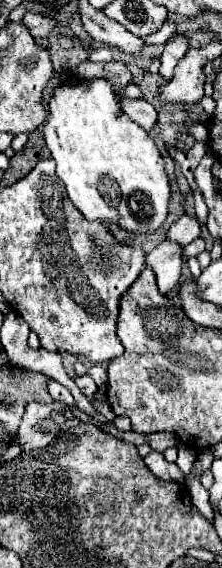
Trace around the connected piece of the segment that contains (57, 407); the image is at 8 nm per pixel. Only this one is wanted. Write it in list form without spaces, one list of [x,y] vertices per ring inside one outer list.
[[[29,402],[25,406],[25,414],[19,426],[17,442],[23,452],[45,448],[59,432],[77,426],[81,420],[73,416],[73,412],[61,402],[39,404]]]

